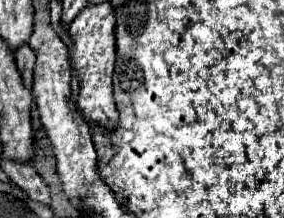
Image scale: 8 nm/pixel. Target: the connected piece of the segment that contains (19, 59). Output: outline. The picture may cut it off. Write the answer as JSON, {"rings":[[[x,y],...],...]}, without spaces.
{"rings":[[[22,45],[18,51],[16,51],[16,65],[18,65],[18,71],[24,79],[24,85],[28,89],[32,89],[32,79],[34,79],[34,63],[36,63],[36,55],[32,51],[30,45]]]}

